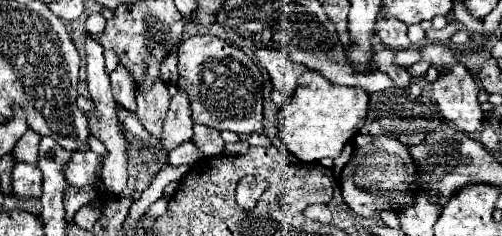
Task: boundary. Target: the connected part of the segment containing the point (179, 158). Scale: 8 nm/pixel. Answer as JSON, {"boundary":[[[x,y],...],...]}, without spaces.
{"boundary":[[[188,140],[184,144],[180,144],[176,150],[172,150],[172,154],[168,154],[168,164],[170,166],[182,166],[182,164],[194,164],[200,158],[204,158],[202,150],[196,146],[194,140]]]}

